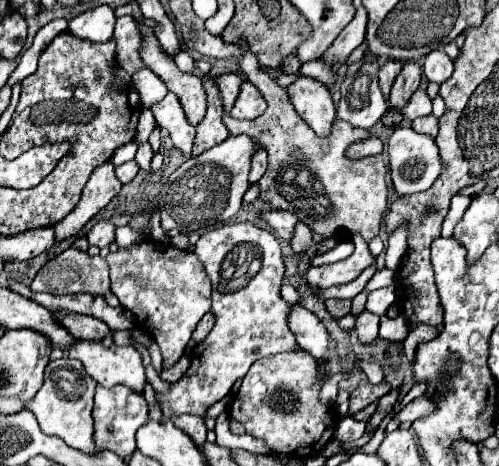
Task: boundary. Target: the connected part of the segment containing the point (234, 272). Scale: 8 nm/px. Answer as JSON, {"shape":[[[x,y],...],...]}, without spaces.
{"shape":[[[235,223],[235,225],[223,225],[213,231],[207,231],[199,237],[195,243],[195,255],[205,265],[205,271],[213,283],[213,307],[211,313],[215,317],[215,325],[211,333],[203,339],[199,345],[201,351],[195,351],[191,355],[191,367],[187,369],[185,377],[181,377],[177,383],[171,385],[171,389],[163,395],[157,395],[157,403],[161,405],[163,419],[169,419],[173,415],[197,415],[201,419],[207,417],[207,409],[223,399],[233,383],[247,375],[249,367],[263,357],[283,353],[283,351],[295,351],[301,349],[295,343],[295,335],[287,329],[287,303],[279,295],[281,279],[285,273],[283,257],[279,241],[273,237],[273,233],[253,225],[253,223]]]}

